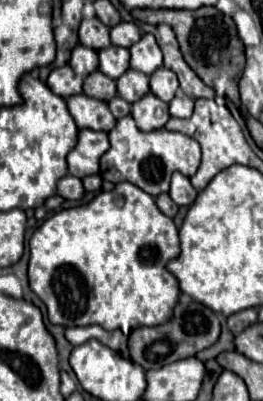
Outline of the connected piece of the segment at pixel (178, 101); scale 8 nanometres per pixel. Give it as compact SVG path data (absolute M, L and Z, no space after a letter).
M178 93L178 95L170 101L170 115L172 115L172 117L182 117L182 119L186 119L186 117L192 115L192 109L194 109L194 101L192 101L188 95L184 95L184 93Z

